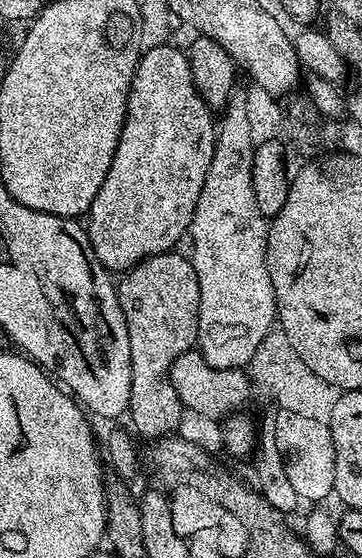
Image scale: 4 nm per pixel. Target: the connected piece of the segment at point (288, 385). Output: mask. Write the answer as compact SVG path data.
M272 331L265 336L257 351L247 366L250 386L257 392L273 402L279 409L300 413L306 417L327 421L335 403L338 402L341 391L333 384L319 379L317 375L307 367L295 352L295 347L287 342L286 335L280 331Z

